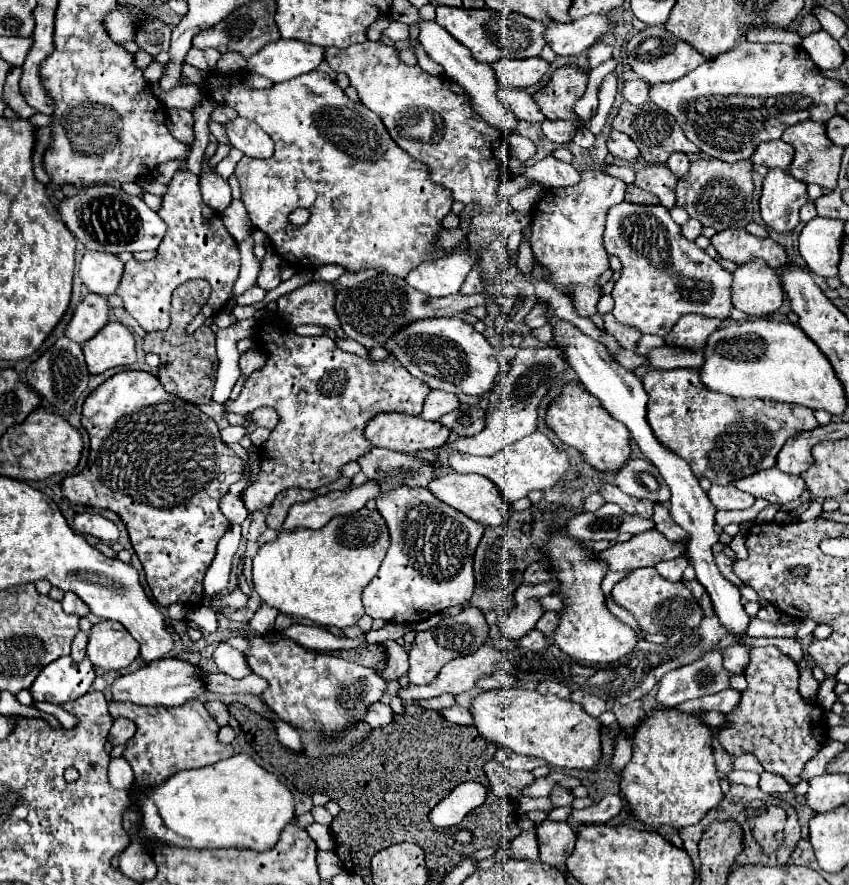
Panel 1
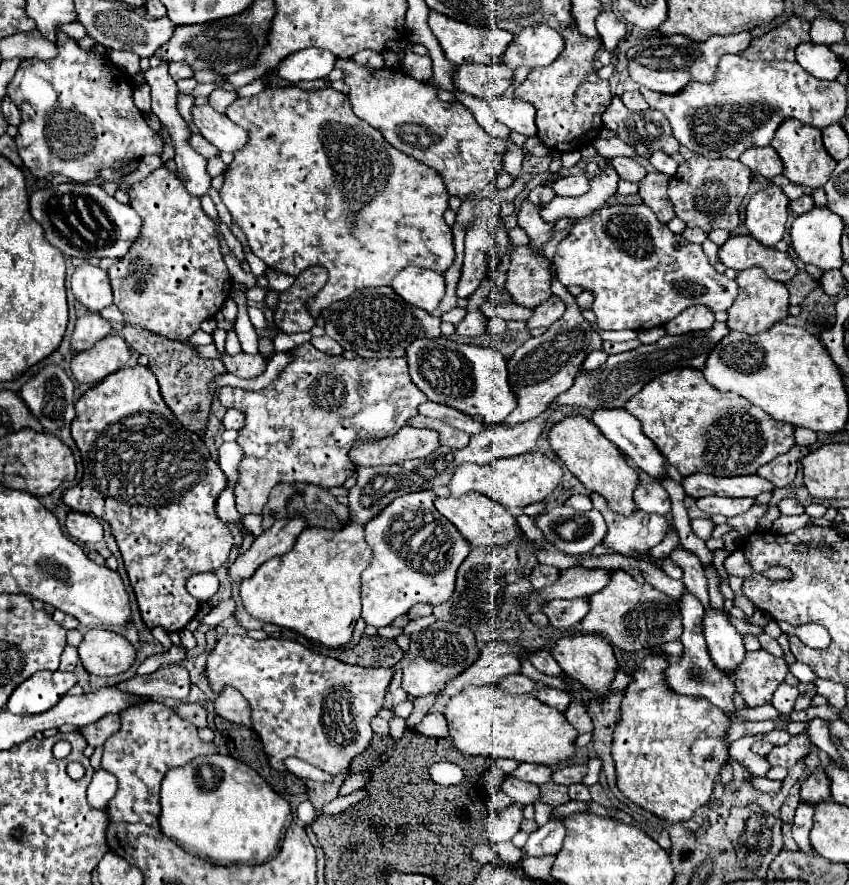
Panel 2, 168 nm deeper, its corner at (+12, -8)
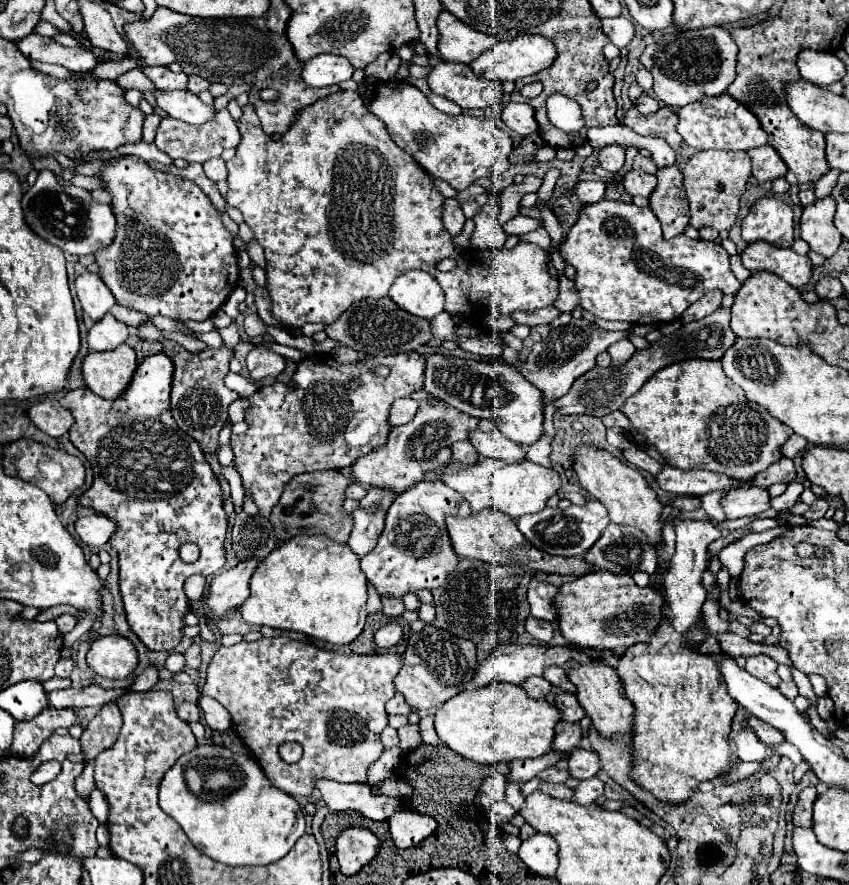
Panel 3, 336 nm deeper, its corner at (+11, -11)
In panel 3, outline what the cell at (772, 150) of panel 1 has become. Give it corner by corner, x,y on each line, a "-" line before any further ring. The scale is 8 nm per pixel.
763,145
757,149
747,151
753,163
753,177
763,183
763,181
775,181
779,177
785,177
787,165
779,157
779,153
771,145

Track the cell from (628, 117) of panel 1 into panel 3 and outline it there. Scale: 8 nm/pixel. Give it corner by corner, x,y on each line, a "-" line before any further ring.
631,107
625,113
623,125
631,127
635,133
639,135
649,135
649,137
663,137
671,149
679,149
681,147
681,135
677,133
675,125
677,125
679,117
671,107
661,107
655,115
641,115
635,107

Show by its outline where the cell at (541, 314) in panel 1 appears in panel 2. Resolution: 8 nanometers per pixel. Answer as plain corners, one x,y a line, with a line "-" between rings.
550,296
544,304
536,306
532,310
532,316
528,318
526,326
532,330
532,328
538,328
538,326
544,326
548,328
552,322
556,322
558,318
562,318
564,314
564,302
558,298
558,296

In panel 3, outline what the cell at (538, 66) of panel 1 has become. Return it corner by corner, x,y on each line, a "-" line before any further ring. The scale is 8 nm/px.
437,63
427,75
427,85
433,93
455,101
461,109
485,109
499,103
503,97
499,81
477,79
465,63

